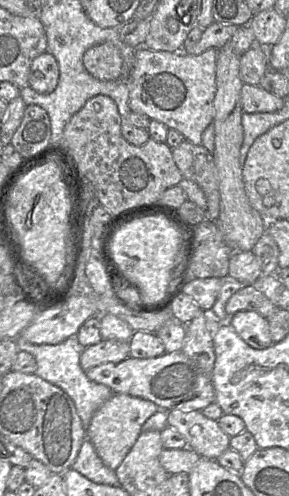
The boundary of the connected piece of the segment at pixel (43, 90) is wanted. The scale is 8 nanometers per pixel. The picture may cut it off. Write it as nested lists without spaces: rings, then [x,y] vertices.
[[[46,51],[36,57],[30,66],[29,87],[42,95],[52,93],[59,82],[59,65],[55,57]]]

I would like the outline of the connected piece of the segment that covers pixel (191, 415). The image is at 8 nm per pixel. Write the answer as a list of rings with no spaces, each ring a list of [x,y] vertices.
[[[169,411],[167,412],[167,425],[167,427],[171,427],[180,433],[188,442],[188,448],[197,453],[201,458],[216,461],[223,452],[230,449],[231,437],[223,432],[218,421],[206,418],[201,411]]]

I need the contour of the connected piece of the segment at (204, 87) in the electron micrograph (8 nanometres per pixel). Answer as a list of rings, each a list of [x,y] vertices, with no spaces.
[[[145,46],[136,48],[130,75],[131,112],[144,114],[178,131],[192,144],[202,145],[203,133],[215,118],[217,58],[217,49],[190,55],[185,52],[153,51]]]

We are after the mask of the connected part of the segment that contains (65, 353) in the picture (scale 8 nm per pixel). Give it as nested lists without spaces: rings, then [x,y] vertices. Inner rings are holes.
[[[77,335],[70,336],[61,343],[32,344],[23,339],[16,339],[19,350],[33,355],[37,363],[35,374],[42,379],[60,387],[73,400],[81,422],[87,429],[93,414],[107,401],[113,391],[106,385],[90,380],[80,365],[80,356],[83,347],[77,339]]]

